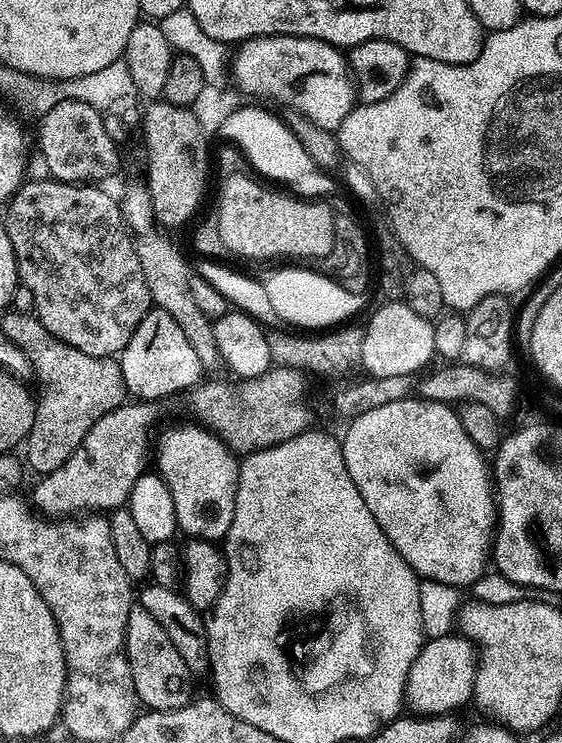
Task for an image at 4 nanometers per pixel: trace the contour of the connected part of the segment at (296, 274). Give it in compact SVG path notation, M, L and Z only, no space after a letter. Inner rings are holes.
M292 268L269 273L264 280L267 297L283 323L302 330L328 330L358 313L366 304L363 293L352 292L338 286L332 279L321 275L315 269ZM294 324L294 325L292 325Z

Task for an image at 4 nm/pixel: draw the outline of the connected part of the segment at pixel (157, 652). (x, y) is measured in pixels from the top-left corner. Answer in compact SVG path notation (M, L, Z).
M138 602L133 603L130 618L126 618L124 651L128 654L136 699L145 709L165 712L192 703L194 677L186 668L186 664L182 662L176 647L170 642L166 630Z

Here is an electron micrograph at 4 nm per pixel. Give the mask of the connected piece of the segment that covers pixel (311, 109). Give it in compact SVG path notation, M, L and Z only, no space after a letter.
M256 36L253 40L243 41L235 49L236 57L234 55L230 60L230 80L236 83L236 88L244 96L253 96L251 98L256 102L268 102L264 100L273 100L276 104L281 104L281 109L289 110L292 109L297 111L298 114L302 114L314 122L314 126L322 126L322 130L327 132L336 132L342 126L342 122L346 118L346 114L350 114L354 105L357 103L358 97L354 87L354 81L352 79L351 71L343 70L344 72L324 72L324 51L326 51L326 45L323 40L315 40L314 38L306 38L305 36Z

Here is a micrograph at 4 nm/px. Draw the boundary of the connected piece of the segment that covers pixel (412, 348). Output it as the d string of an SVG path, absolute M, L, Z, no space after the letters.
M384 302L369 318L362 342L362 368L369 377L411 377L412 372L427 366L436 356L433 321L422 314L414 314L403 302Z

